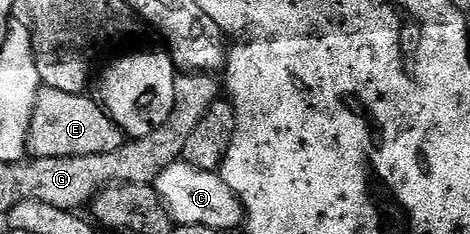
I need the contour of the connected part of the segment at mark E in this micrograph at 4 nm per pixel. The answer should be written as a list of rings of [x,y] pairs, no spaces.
[[[49,87],[41,89],[30,117],[27,154],[33,159],[45,159],[114,153],[122,142],[120,127],[95,98],[88,98],[87,94],[62,93],[59,89]]]

